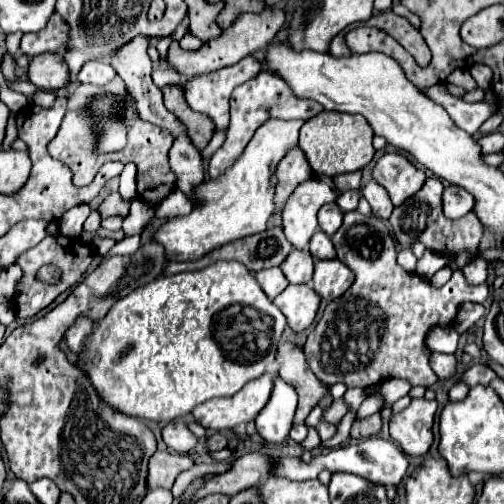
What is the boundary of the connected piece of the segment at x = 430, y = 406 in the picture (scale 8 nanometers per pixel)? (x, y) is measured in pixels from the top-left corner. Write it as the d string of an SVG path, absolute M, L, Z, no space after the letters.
M413 399L411 405L391 415L389 433L407 455L425 455L433 443L433 419L437 401Z

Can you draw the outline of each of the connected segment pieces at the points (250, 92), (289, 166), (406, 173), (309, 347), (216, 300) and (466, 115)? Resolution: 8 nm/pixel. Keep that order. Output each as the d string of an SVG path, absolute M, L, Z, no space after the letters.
M263 69L257 77L249 79L247 83L239 85L233 91L233 95L231 95L231 123L227 129L227 139L217 149L217 153L211 157L209 177L215 179L215 177L223 175L227 171L227 167L231 167L231 163L243 153L245 145L249 143L249 139L253 137L257 127L261 127L267 119L271 119L271 117L277 117L277 119L309 119L309 117L319 115L319 111L323 111L323 107L319 103L315 103L311 99L295 97L295 93L291 93L291 87L279 75Z
M293 149L279 163L279 167L277 167L277 179L279 179L279 183L277 183L277 191L275 191L275 213L271 217L271 221L275 225L281 225L279 211L281 211L283 203L287 201L287 197L295 191L295 187L301 181L309 179L311 175L313 175L313 171L311 171L311 167L309 167L309 163L307 163L307 159L305 159L305 155L303 155L301 149Z
M385 153L375 163L373 179L387 189L393 205L399 205L423 187L427 175L401 153Z
M359 211L345 213L343 225L331 241L337 259L355 273L355 283L349 293L325 307L323 317L309 333L303 349L311 371L327 385L341 381L347 387L369 387L383 379L401 377L413 385L431 387L437 375L429 367L431 351L425 345L429 329L433 325L453 325L457 309L465 301L483 303L489 295L487 285L467 285L459 269L441 289L435 289L415 273L407 273L397 265L395 243L385 223Z
M217 261L215 265L209 265L205 269L199 271L187 271L187 273L177 273L177 275L167 275L167 277L159 277L147 285L141 285L139 289L131 291L129 295L121 297L111 309L109 313L97 321L95 329L91 331L91 335L85 339L83 343L83 351L77 357L77 367L85 373L85 377L91 381L93 389L97 391L99 399L105 401L105 405L109 405L111 409L129 415L129 417L139 417L139 419L149 419L149 421L165 421L171 423L177 417L183 417L187 413L193 411L195 405L205 403L213 397L229 397L235 395L245 383L249 383L251 379L257 379L265 373L267 365L275 361L275 351L277 351L277 343L281 339L281 333L285 329L287 321L283 317L283 313L275 307L273 301L269 301L269 297L263 293L263 289L259 287L259 283L255 281L255 275L245 269L245 265L237 263L237 261Z
M443 83L427 87L427 89L423 89L423 93L429 99L433 99L435 103L439 103L449 113L453 123L457 127L461 127L463 131L467 131L469 135L475 135L479 131L479 127L493 113L499 111L499 103L497 101L493 101L493 103L485 103L485 101L481 101L481 103L465 103L463 99L449 95Z

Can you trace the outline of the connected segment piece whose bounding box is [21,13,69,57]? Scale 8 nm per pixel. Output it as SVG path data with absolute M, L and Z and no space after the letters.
M53 13L45 29L39 33L27 33L21 39L21 53L35 57L39 53L57 53L67 43L69 27L61 19L59 13Z

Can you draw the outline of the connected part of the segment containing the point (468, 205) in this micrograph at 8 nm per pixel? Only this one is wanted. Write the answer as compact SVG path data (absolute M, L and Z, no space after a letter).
M449 185L443 191L443 213L449 219L459 219L467 215L473 209L473 197L465 191L459 189L457 185Z

